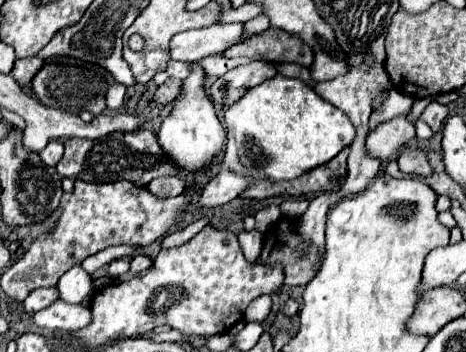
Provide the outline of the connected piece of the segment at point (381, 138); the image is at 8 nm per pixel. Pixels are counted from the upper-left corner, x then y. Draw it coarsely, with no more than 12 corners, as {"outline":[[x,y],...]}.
{"outline":[[396,117],[366,137],[370,157],[386,161],[410,139],[412,123]]}

